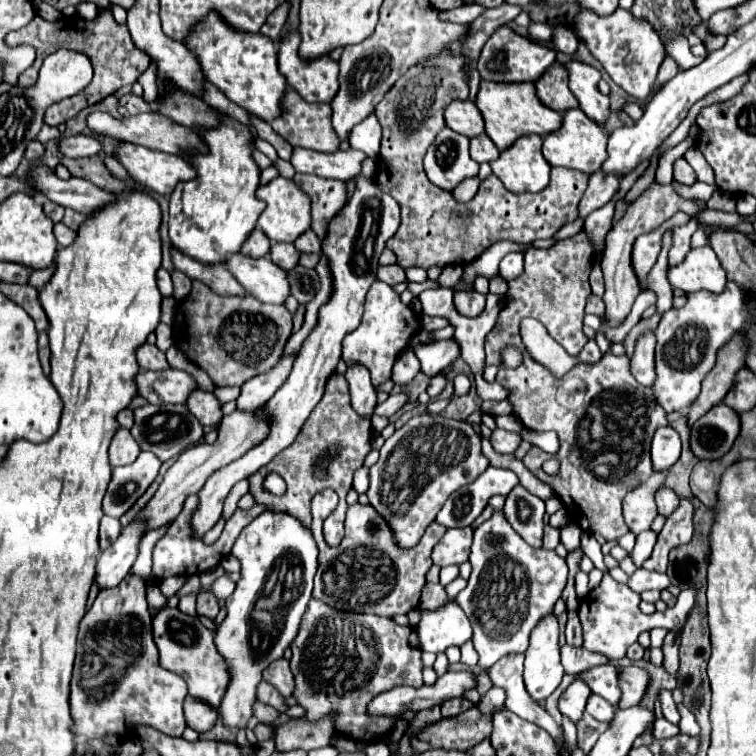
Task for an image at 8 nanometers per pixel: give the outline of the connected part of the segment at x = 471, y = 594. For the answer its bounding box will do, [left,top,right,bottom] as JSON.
[455,496,567,668]

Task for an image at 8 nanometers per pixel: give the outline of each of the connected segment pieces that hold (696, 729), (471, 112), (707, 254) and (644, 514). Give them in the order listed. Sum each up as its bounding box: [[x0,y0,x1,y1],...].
[[679,708,701,734],[445,100,483,138],[667,246,727,292],[623,472,667,534]]

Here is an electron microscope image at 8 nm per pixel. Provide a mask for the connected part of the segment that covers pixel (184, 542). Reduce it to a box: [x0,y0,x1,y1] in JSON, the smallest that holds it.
[153,496,265,582]

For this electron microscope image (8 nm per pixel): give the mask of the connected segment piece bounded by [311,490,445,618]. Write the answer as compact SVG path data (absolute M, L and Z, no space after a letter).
M323 490L313 498L313 524L311 532L319 548L319 568L315 574L313 598L345 612L377 614L389 616L407 614L419 606L421 588L425 584L425 574L431 568L431 550L445 534L445 528L433 522L421 542L415 548L401 550L391 538L391 530L385 520L373 510L373 506L355 504L349 506L345 518L345 538L337 548L327 546L323 538L323 522L335 510L337 494L333 490Z

